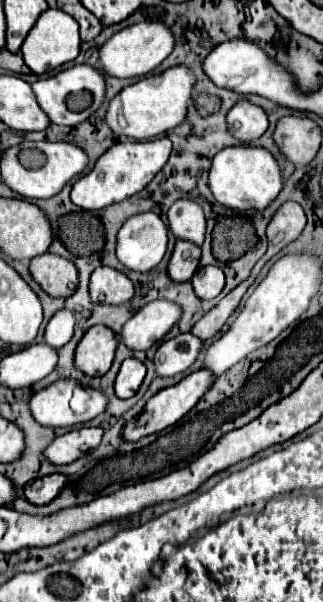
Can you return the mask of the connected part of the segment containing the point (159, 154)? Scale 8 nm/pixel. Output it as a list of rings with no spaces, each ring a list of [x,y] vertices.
[[[167,137],[161,139],[151,139],[151,141],[125,141],[125,143],[115,143],[109,151],[105,151],[95,167],[77,179],[71,189],[71,201],[85,209],[85,211],[99,211],[105,209],[113,203],[121,203],[127,197],[143,191],[149,181],[163,169],[171,155],[171,141]]]

